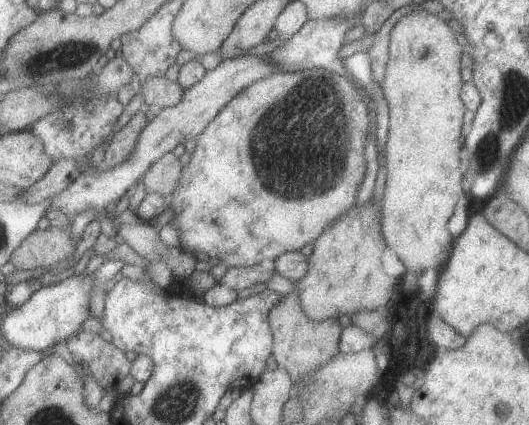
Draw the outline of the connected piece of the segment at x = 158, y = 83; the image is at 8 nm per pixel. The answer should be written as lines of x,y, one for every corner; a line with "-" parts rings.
152,77
141,83
140,94
148,105
166,108
180,105
186,97
186,91
179,81

